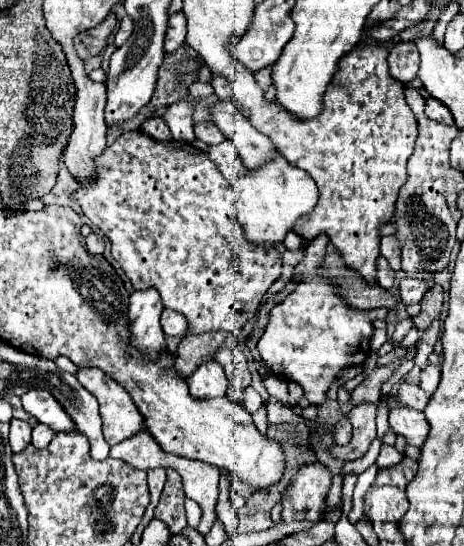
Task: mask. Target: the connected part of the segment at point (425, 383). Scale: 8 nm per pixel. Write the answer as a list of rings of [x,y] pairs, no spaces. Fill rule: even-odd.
[[[429,364],[429,366],[421,372],[421,382],[419,382],[419,386],[421,386],[421,390],[425,390],[427,394],[433,394],[433,392],[437,390],[439,380],[441,380],[441,368]]]

